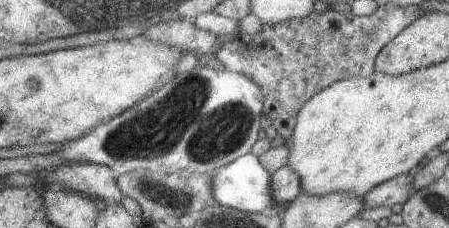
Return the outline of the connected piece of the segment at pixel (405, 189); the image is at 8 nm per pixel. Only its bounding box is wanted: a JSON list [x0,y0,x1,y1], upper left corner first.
[362,174,412,208]

